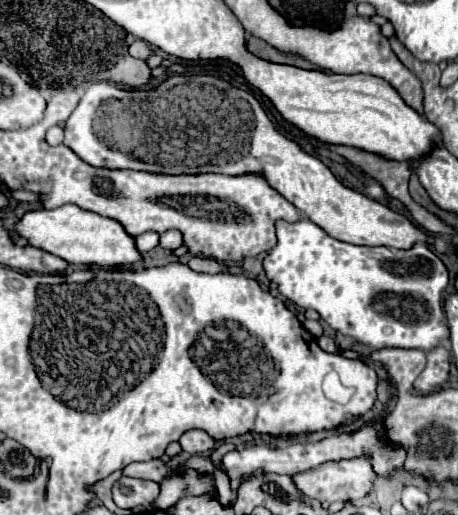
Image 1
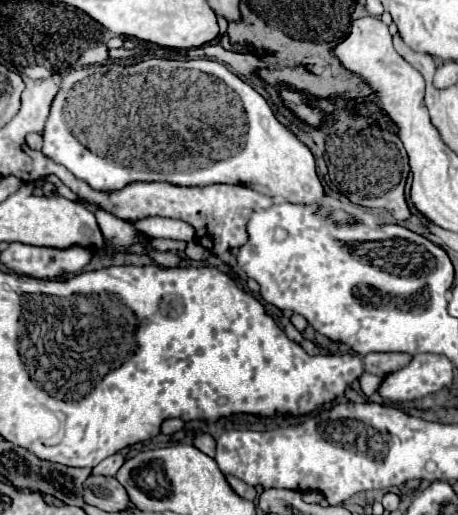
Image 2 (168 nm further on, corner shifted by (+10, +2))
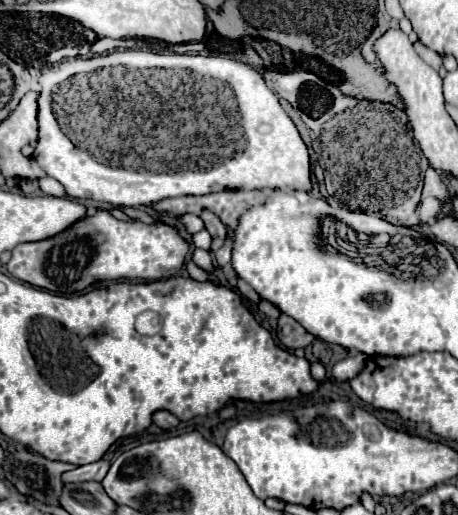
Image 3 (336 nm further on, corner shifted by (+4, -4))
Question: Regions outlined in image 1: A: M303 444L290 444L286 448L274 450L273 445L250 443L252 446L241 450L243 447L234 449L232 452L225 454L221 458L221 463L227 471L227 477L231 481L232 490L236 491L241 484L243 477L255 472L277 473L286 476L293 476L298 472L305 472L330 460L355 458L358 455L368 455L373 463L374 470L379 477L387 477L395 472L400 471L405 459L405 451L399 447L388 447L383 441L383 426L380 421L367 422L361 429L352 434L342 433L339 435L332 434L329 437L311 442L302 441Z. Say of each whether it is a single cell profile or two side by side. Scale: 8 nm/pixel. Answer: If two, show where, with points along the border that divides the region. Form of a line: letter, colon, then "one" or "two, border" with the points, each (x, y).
A: one

